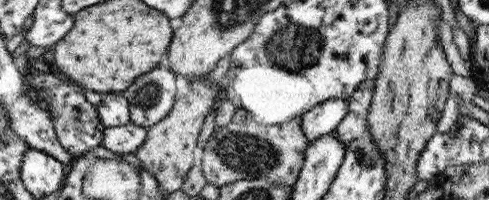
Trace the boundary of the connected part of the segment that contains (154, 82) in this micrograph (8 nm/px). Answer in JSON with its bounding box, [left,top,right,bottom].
[122,65,176,128]

